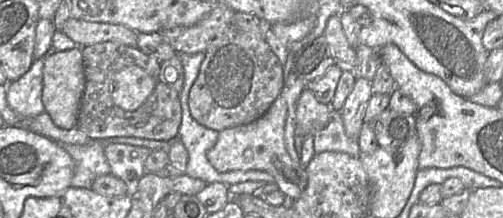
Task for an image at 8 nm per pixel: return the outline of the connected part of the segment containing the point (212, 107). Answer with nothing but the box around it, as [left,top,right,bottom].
[189,24,284,132]

